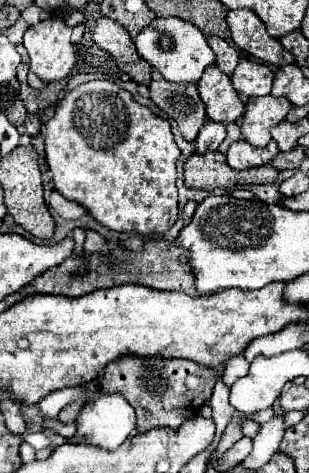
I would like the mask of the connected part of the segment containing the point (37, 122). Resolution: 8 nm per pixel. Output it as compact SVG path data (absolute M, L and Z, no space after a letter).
M30 114L30 116L26 118L26 122L24 122L24 132L34 138L34 136L40 134L40 128L42 128L40 116L38 116L38 114Z

